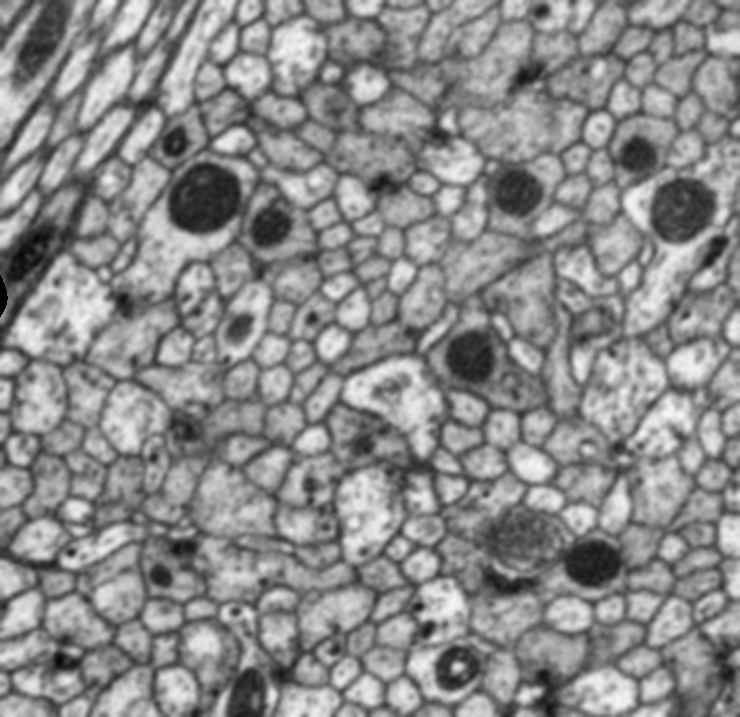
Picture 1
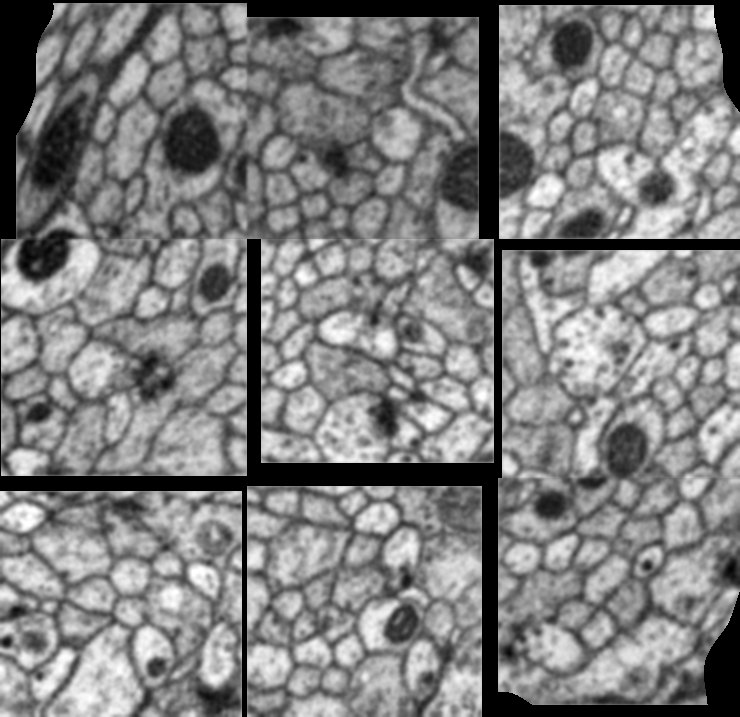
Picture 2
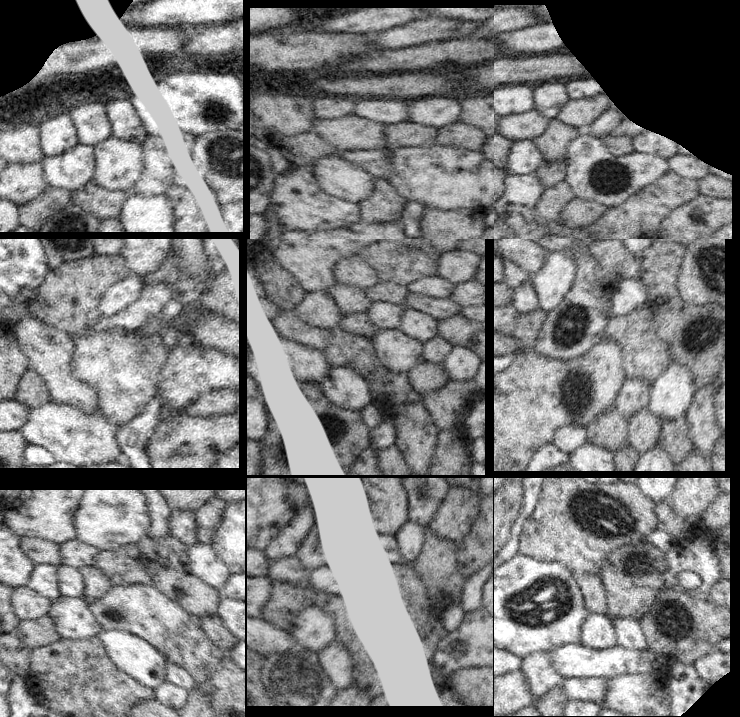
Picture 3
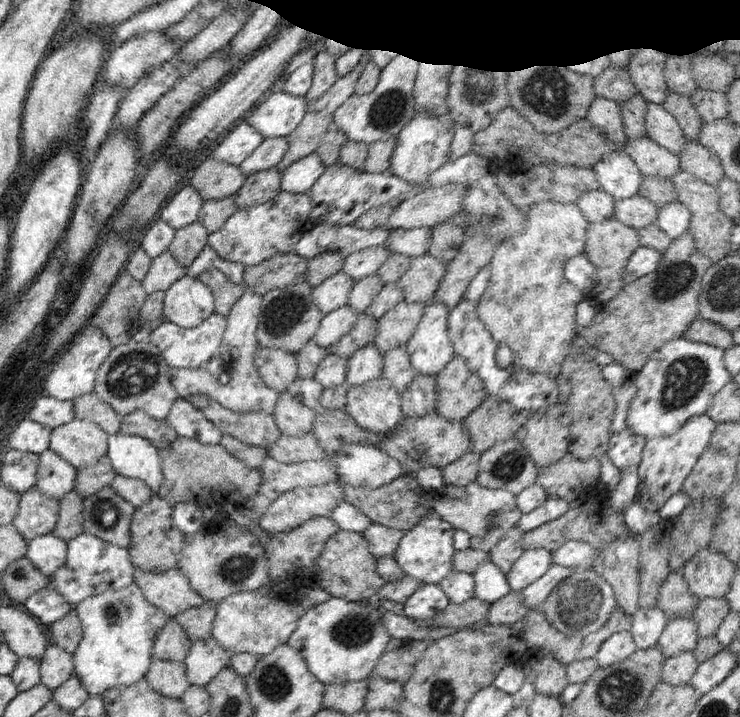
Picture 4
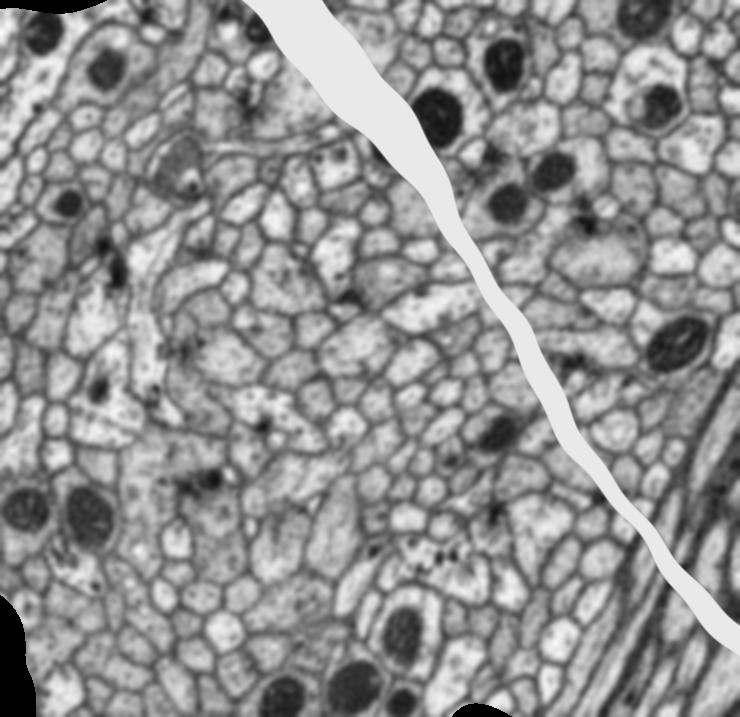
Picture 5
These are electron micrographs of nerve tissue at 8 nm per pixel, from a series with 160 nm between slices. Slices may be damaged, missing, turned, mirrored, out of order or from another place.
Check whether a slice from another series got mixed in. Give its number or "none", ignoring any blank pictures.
none

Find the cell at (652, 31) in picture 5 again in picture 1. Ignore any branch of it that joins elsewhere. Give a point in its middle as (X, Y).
(100, 667)

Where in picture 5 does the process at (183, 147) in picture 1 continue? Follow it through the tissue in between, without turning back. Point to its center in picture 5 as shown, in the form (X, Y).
(625, 473)

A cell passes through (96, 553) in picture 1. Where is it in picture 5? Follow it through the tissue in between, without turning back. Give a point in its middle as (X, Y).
(733, 99)

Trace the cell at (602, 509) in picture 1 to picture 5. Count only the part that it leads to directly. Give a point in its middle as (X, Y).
(100, 309)

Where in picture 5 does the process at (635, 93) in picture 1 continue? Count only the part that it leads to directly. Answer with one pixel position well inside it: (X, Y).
(179, 684)

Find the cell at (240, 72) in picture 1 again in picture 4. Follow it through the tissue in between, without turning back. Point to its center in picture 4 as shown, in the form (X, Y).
(301, 176)

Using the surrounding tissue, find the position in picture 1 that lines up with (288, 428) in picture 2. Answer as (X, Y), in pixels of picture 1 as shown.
(305, 499)

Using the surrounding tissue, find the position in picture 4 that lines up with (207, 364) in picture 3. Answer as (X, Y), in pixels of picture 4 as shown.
(282, 509)

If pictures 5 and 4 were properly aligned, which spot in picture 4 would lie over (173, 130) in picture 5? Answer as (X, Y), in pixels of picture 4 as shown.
(588, 645)

